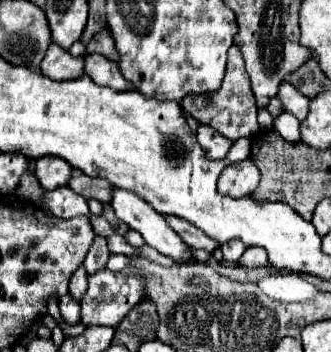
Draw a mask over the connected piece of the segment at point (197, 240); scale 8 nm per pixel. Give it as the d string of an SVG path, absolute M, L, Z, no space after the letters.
M163 215L163 217L165 217L165 221L173 227L173 231L181 235L181 239L183 239L187 245L191 245L191 247L195 247L195 249L205 249L205 251L213 251L213 249L217 247L217 241L209 239L205 233L201 233L201 229L197 229L197 227L191 225L189 221L185 221L185 219L181 219L181 217L175 217L175 215Z

